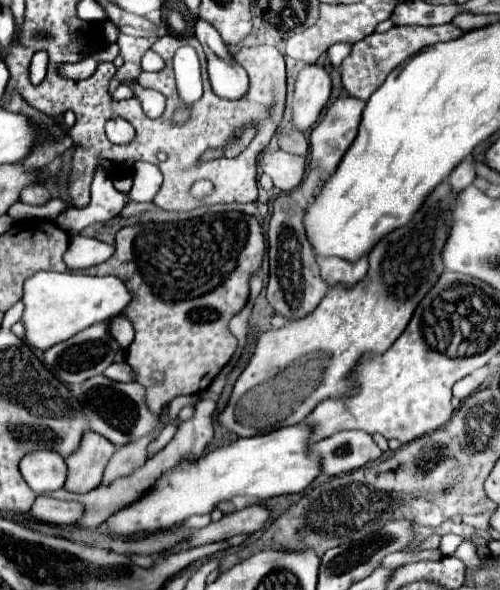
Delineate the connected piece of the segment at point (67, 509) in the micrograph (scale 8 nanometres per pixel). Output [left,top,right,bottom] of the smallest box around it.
[31,496,85,526]

